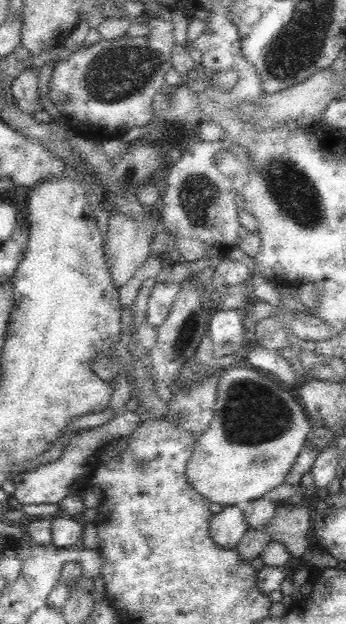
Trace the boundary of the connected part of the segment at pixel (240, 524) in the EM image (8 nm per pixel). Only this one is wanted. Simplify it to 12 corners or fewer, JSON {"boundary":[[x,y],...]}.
{"boundary":[[242,506],[210,520],[218,546],[233,550],[249,530]]}

